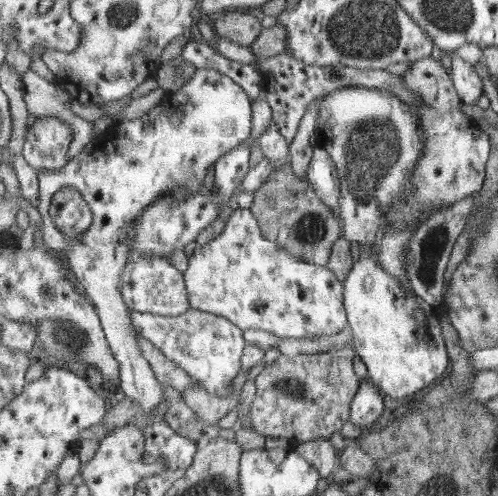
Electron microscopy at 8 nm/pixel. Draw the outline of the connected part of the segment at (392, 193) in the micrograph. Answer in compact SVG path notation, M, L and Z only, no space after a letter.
M348 87L328 94L321 104L320 114L315 116L316 135L318 143L331 155L338 168L342 237L357 242L361 250L368 250L370 246L370 252L378 256L380 264L396 276L408 292L416 294L406 273L406 244L415 237L422 222L448 207L428 207L420 221L410 221L402 232L384 230L386 210L396 198L406 194L406 186L418 168L418 160L424 158L426 139L422 117L386 89Z

